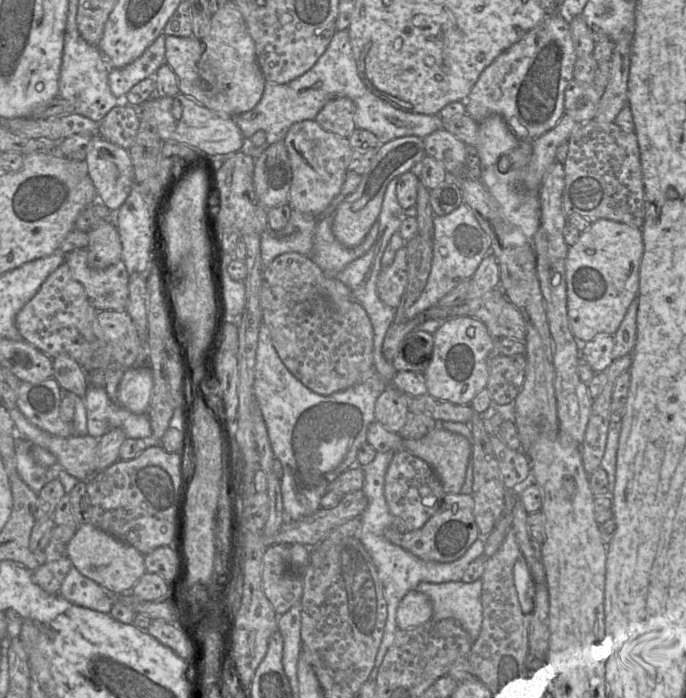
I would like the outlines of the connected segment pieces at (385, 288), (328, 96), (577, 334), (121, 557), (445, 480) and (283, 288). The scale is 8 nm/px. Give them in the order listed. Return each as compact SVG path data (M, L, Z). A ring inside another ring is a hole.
M405 247L399 249L392 264L382 268L376 281L377 294L389 307L398 307L408 281L407 252Z
M348 30L336 31L326 51L318 59L315 65L300 77L285 84L275 84L266 81L264 92L259 103L252 110L235 116L233 120L241 130L243 138L246 142L249 142L253 134L255 134L258 130L266 132L266 141L262 148L256 152L257 154L273 143L284 140L288 130L293 124L304 120L315 120L318 112L328 101L339 97L347 97L355 104L356 128L372 132L378 137L381 144L385 144L403 136L418 136L423 139L431 133L443 129L443 119L440 115L425 115L402 111L377 96L370 89L359 72L358 65L353 54Z
M600 219L593 222L589 229L587 229L584 232L581 232L578 241L573 246L569 247L568 255L566 258L568 321L570 330L575 338L581 339L584 342L588 342L602 335L614 335L616 333L626 315L626 312L630 304L638 296L640 285L640 266L643 253L644 253L643 233L642 229L638 227L630 226L628 224L617 222L610 219Z
M91 523L78 526L75 535L67 544L67 550L73 566L83 576L107 588L113 595L130 592L146 572L142 553Z
M438 425L420 439L403 439L402 449L422 459L433 469L445 494L459 494L461 492L472 455L472 444L467 438Z
M296 252L284 253L276 257L267 267L264 267L262 285L260 289L260 307L262 323L268 328L273 346L287 369L307 388L313 392L329 396L335 392L346 390L350 387L362 384L378 373L373 362L373 327L365 309L357 301L348 301L343 304L332 304L325 297L325 273L310 259Z

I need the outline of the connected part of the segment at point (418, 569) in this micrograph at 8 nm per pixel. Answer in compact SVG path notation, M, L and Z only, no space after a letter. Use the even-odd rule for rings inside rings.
M396 451L377 452L374 460L362 467L364 472L364 485L362 491L367 497L368 506L360 517L362 526L358 538L370 554L377 569L378 577L382 584L383 593L387 602L387 621L376 656L375 665L368 679L370 681L374 681L377 678L383 659L395 640L398 631L396 613L403 597L409 591L416 589L417 585L421 582L443 584L461 581L462 575L470 563L477 558L484 556L485 548L485 537L479 537L458 560L450 563L438 563L422 560L385 538L385 531L387 528L391 527L392 520L395 517L388 508L384 493L385 475L395 452Z

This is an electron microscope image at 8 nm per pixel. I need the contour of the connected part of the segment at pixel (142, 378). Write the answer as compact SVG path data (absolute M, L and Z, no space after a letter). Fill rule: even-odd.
M147 364L133 366L125 371L118 387L117 402L134 414L148 411L153 389L153 373Z

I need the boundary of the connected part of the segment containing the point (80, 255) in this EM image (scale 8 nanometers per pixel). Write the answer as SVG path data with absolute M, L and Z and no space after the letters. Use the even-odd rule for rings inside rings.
M77 249L66 255L65 263L69 266L73 278L82 284L90 304L96 311L126 311L130 275L123 261L96 270L88 265L87 250Z

